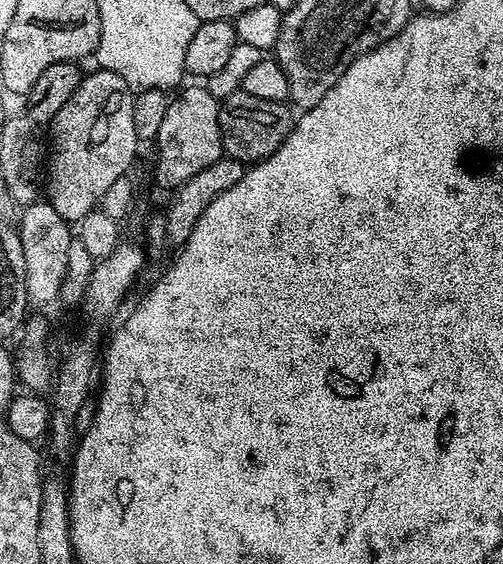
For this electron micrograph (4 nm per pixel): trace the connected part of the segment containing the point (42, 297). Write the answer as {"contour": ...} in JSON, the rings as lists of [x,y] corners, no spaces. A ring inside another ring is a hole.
{"contour":[[[46,201],[29,203],[19,212],[18,234],[22,241],[22,257],[26,261],[26,293],[33,308],[56,303],[60,297],[63,279],[66,277],[66,261],[74,236],[68,220],[58,217],[58,212]]]}

